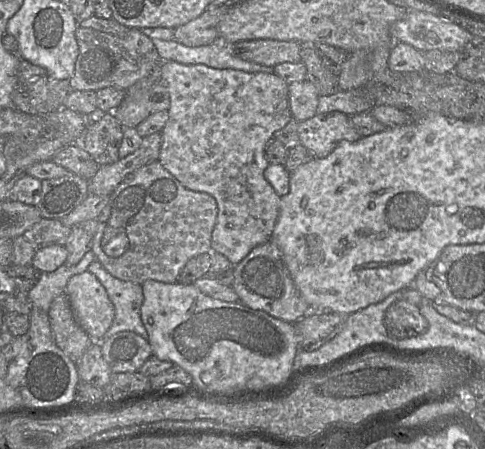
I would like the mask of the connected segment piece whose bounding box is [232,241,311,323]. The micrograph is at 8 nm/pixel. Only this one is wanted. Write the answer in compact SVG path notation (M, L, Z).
M271 241L254 247L235 265L232 288L242 304L289 323L297 322L311 311L296 287L279 247Z

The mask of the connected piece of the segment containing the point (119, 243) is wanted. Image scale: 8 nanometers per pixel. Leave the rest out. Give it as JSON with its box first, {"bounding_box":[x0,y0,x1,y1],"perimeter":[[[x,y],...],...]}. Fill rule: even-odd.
{"bounding_box":[91,160,217,285],"perimeter":[[[157,160],[137,169],[131,181],[122,181],[110,195],[108,204],[97,218],[98,227],[91,250],[96,260],[120,280],[140,285],[146,280],[175,283],[189,259],[211,251],[217,212],[217,202],[213,196],[185,188]]]}

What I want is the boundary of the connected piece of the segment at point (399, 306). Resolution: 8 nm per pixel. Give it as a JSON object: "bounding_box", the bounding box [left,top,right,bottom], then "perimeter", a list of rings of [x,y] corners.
{"bounding_box":[384,299,428,339],"perimeter":[[[397,299],[385,311],[384,325],[391,337],[404,339],[426,331],[428,321],[419,307],[404,299]]]}

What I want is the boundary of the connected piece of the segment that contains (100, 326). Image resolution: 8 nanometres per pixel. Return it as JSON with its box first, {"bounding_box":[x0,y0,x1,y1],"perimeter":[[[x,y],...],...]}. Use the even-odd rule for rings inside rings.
{"bounding_box":[65,271,114,342],"perimeter":[[[85,271],[69,279],[65,294],[77,323],[94,342],[101,342],[114,319],[114,307],[103,285]]]}

